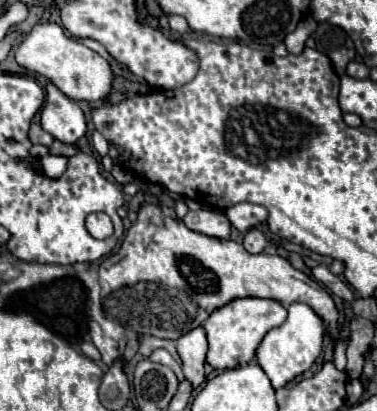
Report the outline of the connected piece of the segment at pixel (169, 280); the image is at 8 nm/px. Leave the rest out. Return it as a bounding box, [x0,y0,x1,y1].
[100,204,342,346]

